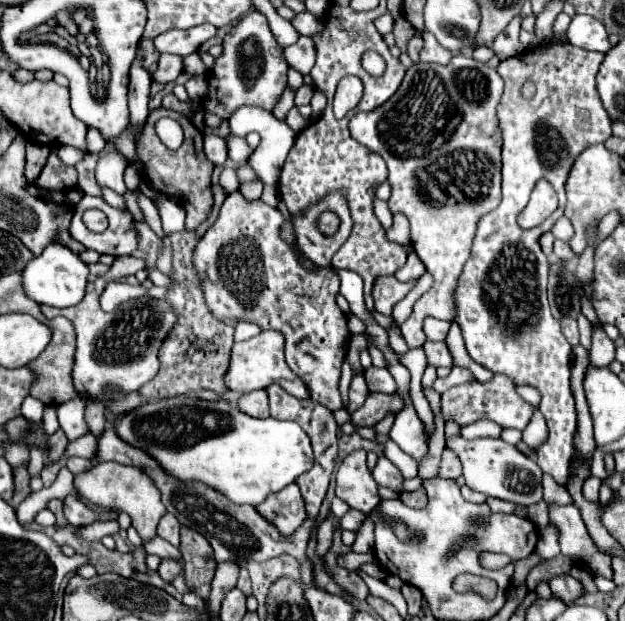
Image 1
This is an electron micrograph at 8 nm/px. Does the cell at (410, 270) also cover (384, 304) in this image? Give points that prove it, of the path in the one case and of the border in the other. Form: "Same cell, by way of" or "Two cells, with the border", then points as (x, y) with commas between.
Two cells, with the border (395, 275), (395, 278), (397, 278), (397, 280), (405, 283), (411, 281), (412, 279), (418, 279)

